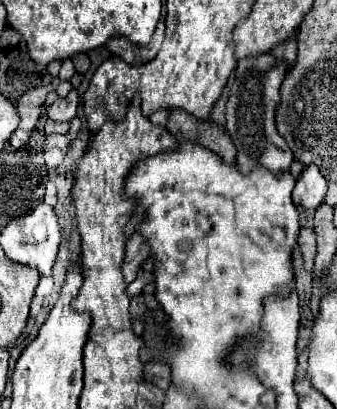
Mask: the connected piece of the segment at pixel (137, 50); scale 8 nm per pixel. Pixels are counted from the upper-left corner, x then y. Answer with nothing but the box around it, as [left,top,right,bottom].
[119,21,165,65]

